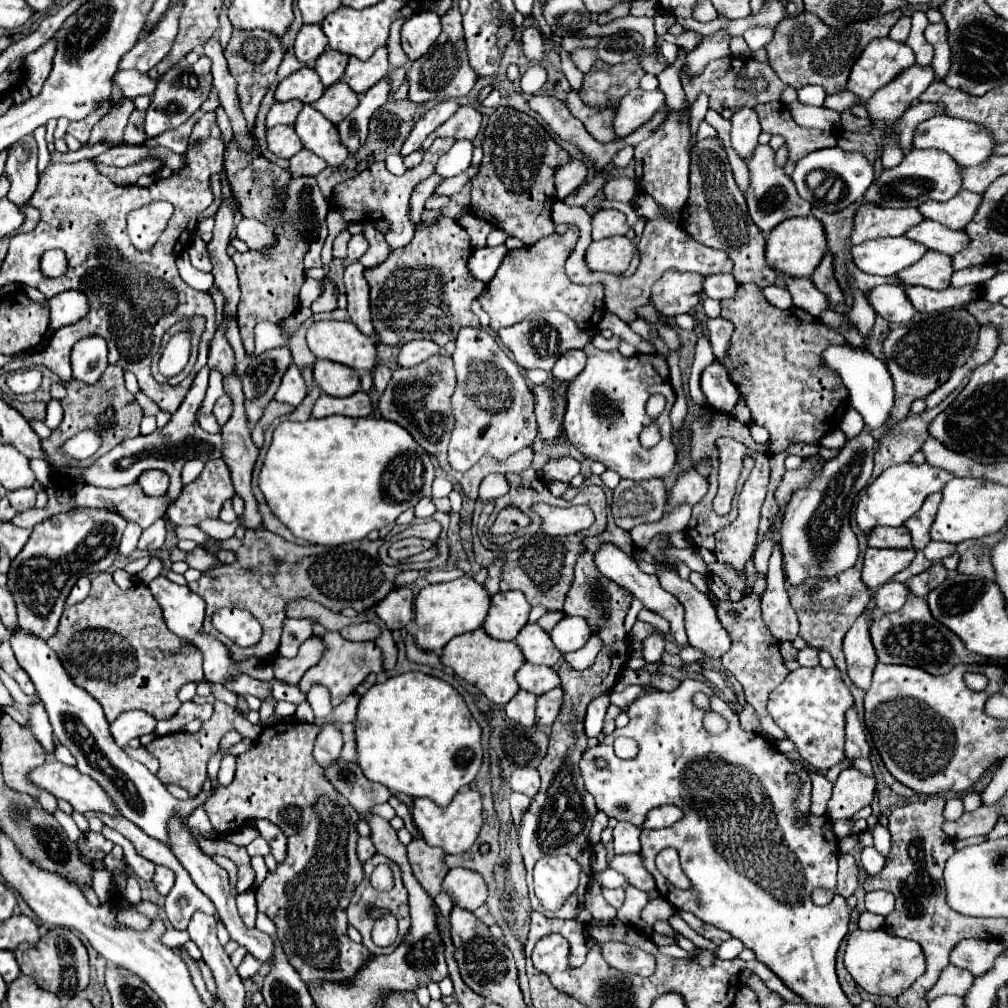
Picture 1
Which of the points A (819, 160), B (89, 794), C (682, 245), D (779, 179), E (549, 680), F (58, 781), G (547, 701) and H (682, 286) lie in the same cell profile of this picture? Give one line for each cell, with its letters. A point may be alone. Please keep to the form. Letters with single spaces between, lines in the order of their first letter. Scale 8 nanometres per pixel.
A
B F
C
D
E
G
H

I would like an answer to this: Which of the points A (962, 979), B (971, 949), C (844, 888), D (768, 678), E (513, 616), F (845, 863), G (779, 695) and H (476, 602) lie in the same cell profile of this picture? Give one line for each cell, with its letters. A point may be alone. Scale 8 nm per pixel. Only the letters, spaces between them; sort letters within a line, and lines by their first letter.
A
B
C F
D
E
G
H

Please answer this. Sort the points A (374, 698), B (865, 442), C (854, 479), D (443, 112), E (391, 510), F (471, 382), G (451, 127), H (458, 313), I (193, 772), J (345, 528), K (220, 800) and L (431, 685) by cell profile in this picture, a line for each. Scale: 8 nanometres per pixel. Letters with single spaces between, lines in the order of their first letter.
A L
B C
D
E J
F
G
H
I
K

